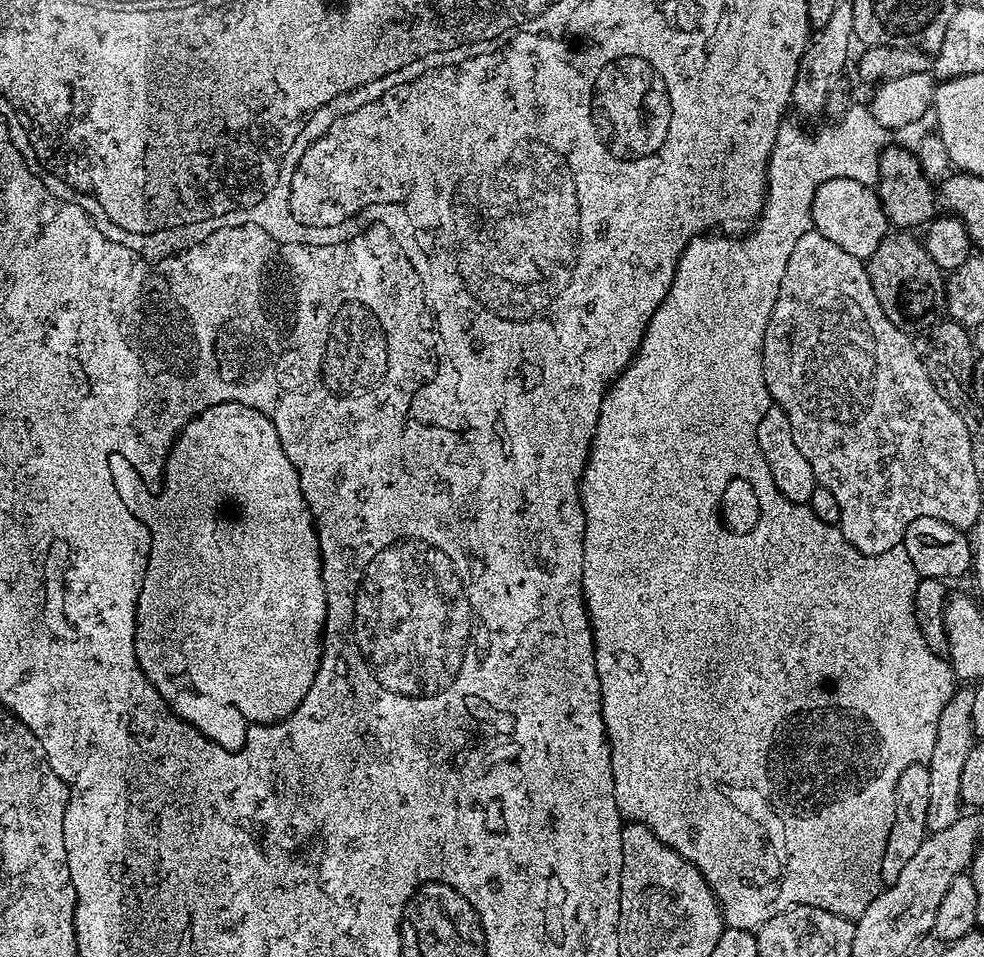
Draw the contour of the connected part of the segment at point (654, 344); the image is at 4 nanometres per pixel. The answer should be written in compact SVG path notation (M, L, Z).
M849 107L843 113L842 119L844 121L841 124L832 124L829 128L820 128L816 133L803 132L800 128L784 128L780 133L778 131L775 133L774 139L771 141L771 149L767 153L766 195L763 197L758 219L751 231L739 238L733 238L728 234L701 234L693 236L684 244L674 264L676 273L672 276L672 284L670 280L660 303L656 305L656 308L648 317L634 355L628 361L628 365L624 367L624 371L608 385L604 393L599 412L596 415L595 427L592 430L591 447L588 450L588 457L583 465L579 481L580 505L584 511L584 545L582 546L580 589L584 592L584 609L588 612L588 625L592 628L594 662L596 663L596 673L600 679L600 714L604 719L604 734L610 752L610 762L612 763L616 808L625 821L642 824L642 818L652 808L652 800L662 800L664 798L664 802L666 802L666 828L664 828L664 834L662 834L660 841L668 846L670 850L677 852L683 860L691 861L691 864L700 871L702 878L705 879L710 890L716 896L717 904L720 905L723 923L729 928L755 930L770 918L774 918L774 914L785 912L786 909L794 908L797 904L814 906L832 912L836 916L847 916L849 918L857 918L863 914L878 888L880 859L882 858L882 850L886 846L888 831L892 825L893 790L896 779L906 766L927 761L933 750L936 719L954 691L954 685L952 685L954 672L949 661L943 655L940 655L941 657L932 656L934 654L933 649L922 639L917 627L914 613L914 595L918 575L906 556L906 550L897 546L873 556L862 554L857 548L850 546L850 542L846 542L846 538L835 523L815 516L807 503L790 501L780 493L756 451L756 425L758 423L756 407L760 404L756 395L761 395L762 392L760 344L764 340L764 327L768 324L768 315L772 309L772 297L776 295L776 286L780 282L780 275L784 273L784 261L788 258L790 242L805 231L806 211L810 206L809 196L815 191L817 185L822 183L820 176L828 176L829 178L845 176L850 179L856 176L856 172L852 172L852 168L844 168L844 144L864 144L864 140L872 140L873 138L880 140L882 136L880 125L873 121L871 111L867 107Z

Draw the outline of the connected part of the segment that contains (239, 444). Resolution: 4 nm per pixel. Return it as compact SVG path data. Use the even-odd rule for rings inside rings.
M231 400L199 409L193 416L196 417L185 428L183 425L177 431L172 447L168 449L168 456L164 459L164 483L160 485L158 495L155 497L155 499L157 498L156 521L151 521L150 524L152 541L150 542L148 565L144 571L144 577L140 583L140 593L136 599L136 648L140 652L140 664L144 664L144 672L148 672L148 676L152 676L152 680L156 680L156 688L160 688L160 692L164 692L164 696L168 696L168 700L172 700L172 704L176 704L176 708L180 708L180 712L184 712L184 716L188 716L188 720L193 720L197 725L202 720L200 712L204 712L206 719L212 720L215 718L216 712L222 711L223 708L233 708L240 715L237 717L249 725L275 724L278 720L285 720L299 706L306 690L312 688L314 674L320 665L320 649L324 634L324 583L320 573L320 543L316 537L316 525L312 518L312 511L308 508L306 498L300 489L298 474L284 449L285 441L278 438L278 430L274 430L274 422L270 422L270 418L266 418L266 414L262 414L257 408L251 408L248 404L239 404L237 400Z

